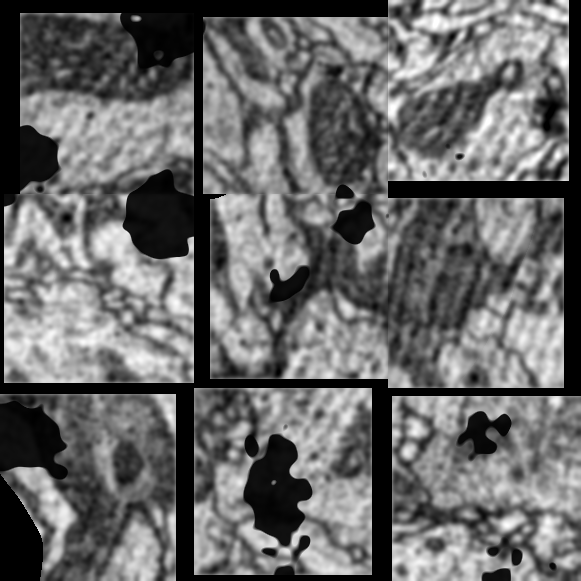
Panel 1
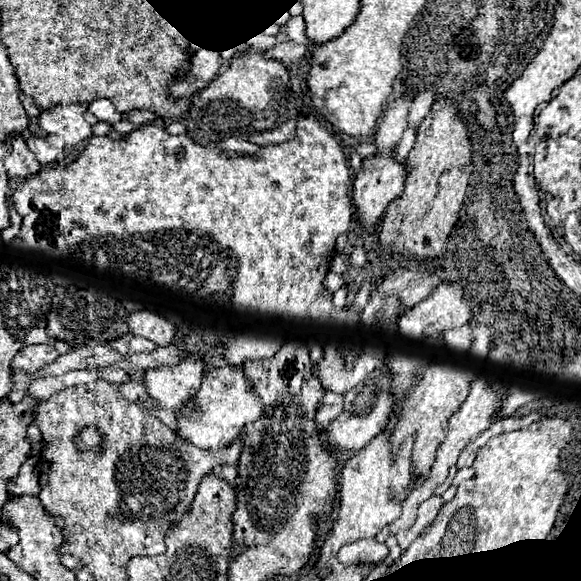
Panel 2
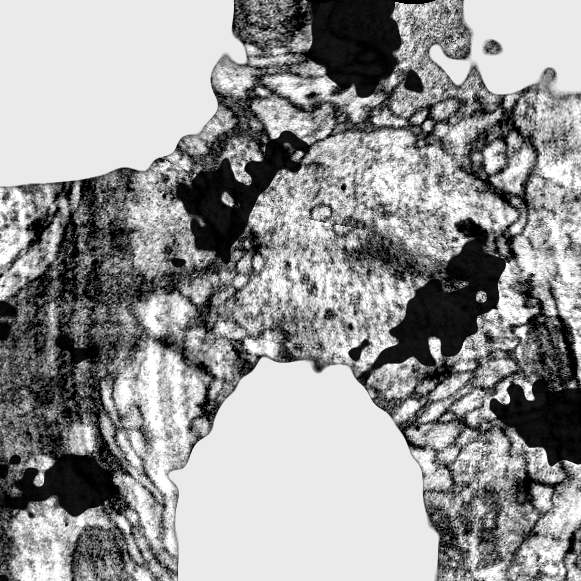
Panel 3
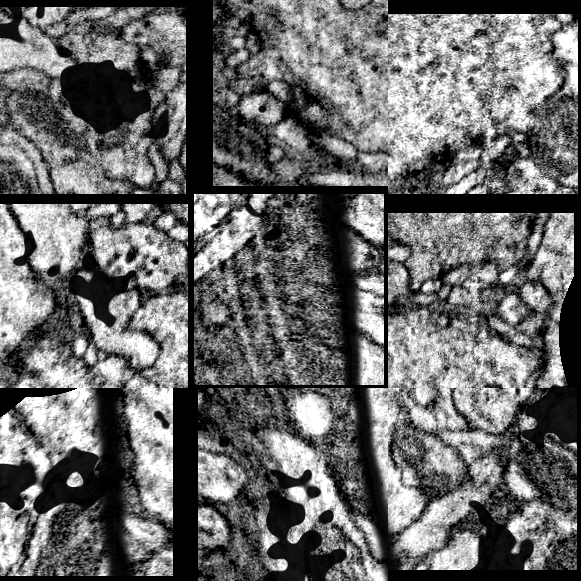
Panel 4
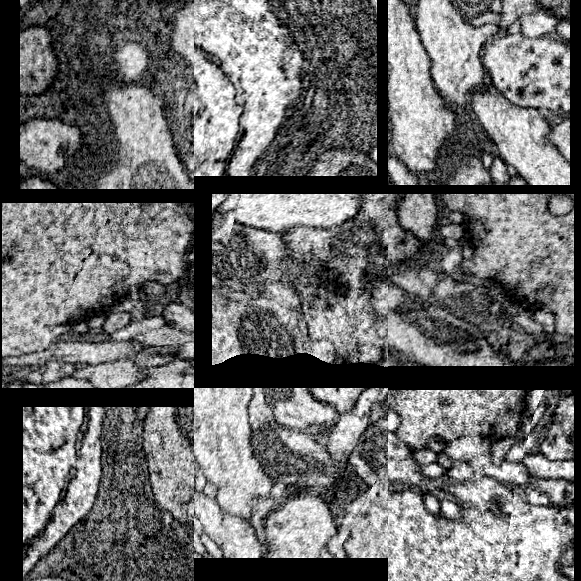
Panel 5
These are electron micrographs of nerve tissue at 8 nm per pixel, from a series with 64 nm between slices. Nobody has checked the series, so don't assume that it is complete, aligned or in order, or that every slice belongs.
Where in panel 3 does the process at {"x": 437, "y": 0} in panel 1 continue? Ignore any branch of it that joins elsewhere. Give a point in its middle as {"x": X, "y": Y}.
{"x": 449, "y": 387}

